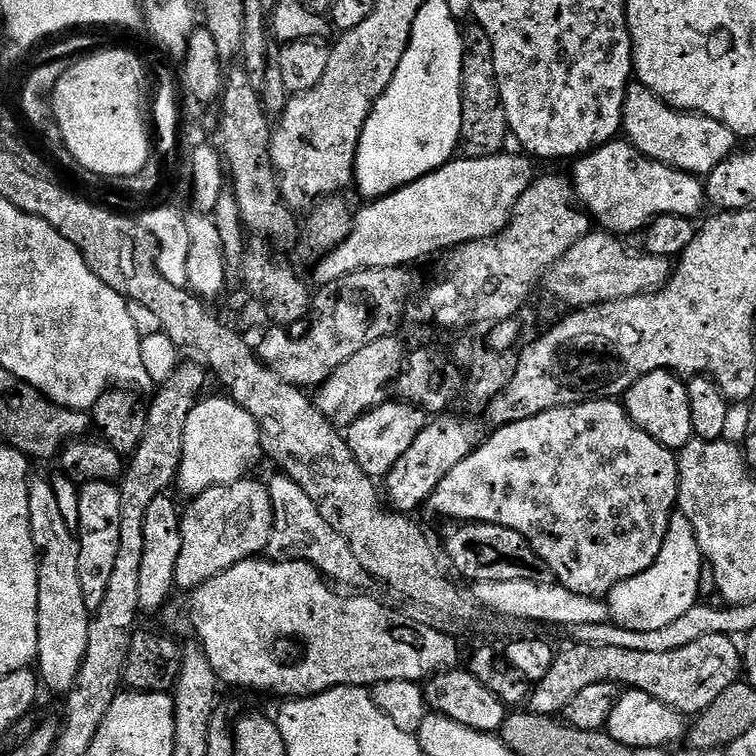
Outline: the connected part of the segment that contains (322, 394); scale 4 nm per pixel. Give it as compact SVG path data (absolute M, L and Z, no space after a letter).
M389 334L378 342L370 342L366 350L358 350L358 354L342 362L336 373L325 384L321 384L315 393L316 407L329 422L336 425L337 429L347 429L348 425L354 423L364 413L389 403L390 389L404 371L406 363L406 351L404 352L403 346L394 336Z

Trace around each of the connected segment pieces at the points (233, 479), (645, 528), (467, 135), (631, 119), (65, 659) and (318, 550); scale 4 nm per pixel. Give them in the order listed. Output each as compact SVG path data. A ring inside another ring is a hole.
M212 396L201 399L190 410L186 418L186 434L184 435L184 456L180 460L179 479L184 479L184 488L191 494L199 494L216 490L221 486L236 486L240 479L262 460L262 449L260 446L260 428L256 420L251 416L242 405L235 400L224 396Z
M587 400L584 404L571 404L565 408L546 410L534 418L515 420L513 424L502 424L495 429L496 433L488 441L481 443L472 449L470 455L454 470L438 482L438 490L429 498L427 507L433 508L440 516L449 516L452 522L479 522L482 524L497 524L503 528L514 530L522 534L524 543L536 551L536 556L546 562L546 566L552 571L553 577L564 588L568 588L574 594L607 597L618 582L626 582L626 578L634 578L642 574L658 558L658 550L662 550L662 542L668 533L668 523L672 521L674 509L678 504L680 495L680 475L676 465L677 453L673 449L662 446L650 434L646 434L628 417L623 403L611 400Z
M471 26L472 28L465 27L464 33L464 45L462 46L462 58L464 59L464 65L462 66L462 130L460 131L461 145L466 149L469 148L469 153L472 156L494 156L501 151L500 148L504 144L504 139L509 139L510 133L508 130L508 119L504 113L504 104L500 101L500 91L496 85L496 75L494 74L494 46L490 46L490 34L486 34L486 30L482 30L478 26Z
M639 82L628 85L622 132L628 143L633 144L644 156L701 178L707 178L718 162L725 160L738 148L736 133L722 122L709 116L698 116L695 112L670 108Z
M33 475L28 481L32 541L38 553L36 593L38 594L38 676L52 692L67 694L76 684L84 655L88 649L90 610L82 598L78 578L80 541L77 533L67 528L58 507L51 479Z
M276 474L276 477L266 485L266 491L272 503L272 543L279 555L285 560L306 561L321 572L321 575L335 583L342 583L356 590L360 584L362 570L359 565L351 565L353 558L345 539L334 526L330 526L310 496L289 476ZM348 564L352 568L348 569Z

